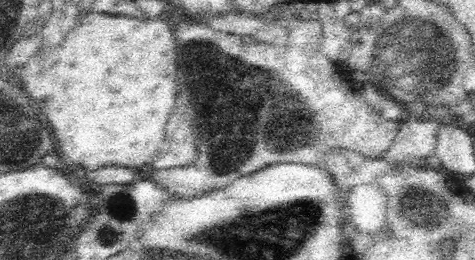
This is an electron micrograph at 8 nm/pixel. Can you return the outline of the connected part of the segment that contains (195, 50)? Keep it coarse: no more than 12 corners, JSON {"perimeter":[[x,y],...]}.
{"perimeter":[[179,22],[198,155],[151,180],[190,199],[399,132],[346,64]]}

